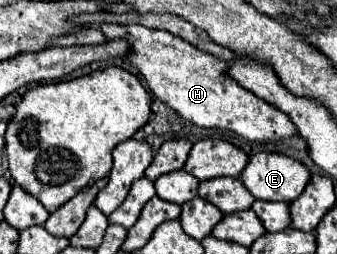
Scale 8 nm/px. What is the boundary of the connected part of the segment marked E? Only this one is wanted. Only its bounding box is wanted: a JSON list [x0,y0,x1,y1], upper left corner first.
[240,153,308,203]

